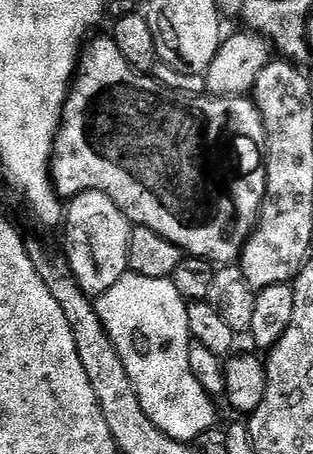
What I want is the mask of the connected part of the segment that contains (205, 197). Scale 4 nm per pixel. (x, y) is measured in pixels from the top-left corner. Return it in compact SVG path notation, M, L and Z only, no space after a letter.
M104 34L95 40L87 41L78 61L78 71L74 83L68 90L68 97L64 103L64 113L60 119L60 128L56 131L56 141L52 147L52 163L50 171L57 193L61 197L71 198L79 192L91 188L99 188L101 192L109 192L116 199L133 225L150 228L162 234L170 242L174 242L185 253L202 256L206 260L213 260L216 266L232 266L239 261L240 253L244 251L244 243L252 235L264 206L264 196L268 193L268 161L266 159L266 145L268 131L264 128L264 118L256 108L255 99L243 96L218 96L200 92L183 92L182 89L172 89L170 85L148 76L147 71L134 67L118 50L111 35Z

